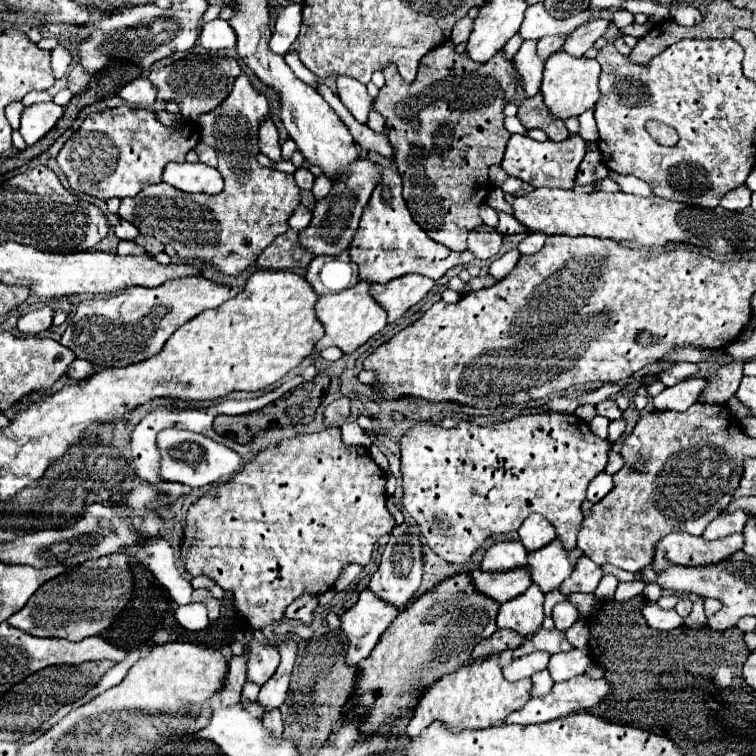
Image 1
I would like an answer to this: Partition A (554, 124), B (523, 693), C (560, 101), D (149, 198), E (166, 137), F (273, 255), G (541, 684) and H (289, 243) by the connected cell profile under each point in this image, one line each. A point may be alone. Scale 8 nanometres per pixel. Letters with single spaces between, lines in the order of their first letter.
A
B
C
D
E
F H
G

